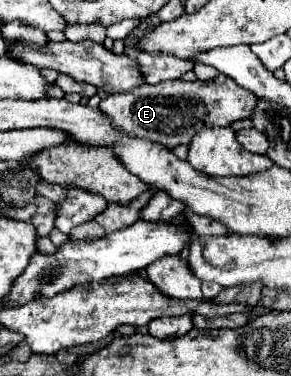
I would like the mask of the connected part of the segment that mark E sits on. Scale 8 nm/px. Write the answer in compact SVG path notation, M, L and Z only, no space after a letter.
M219 74L211 82L185 82L179 78L155 86L141 84L133 88L133 92L109 94L101 100L99 108L113 120L117 128L133 136L163 144L171 150L179 144L189 144L201 128L229 126L235 120L249 118L255 104L257 96L253 96L253 92L241 88L237 82L229 80L229 76Z

